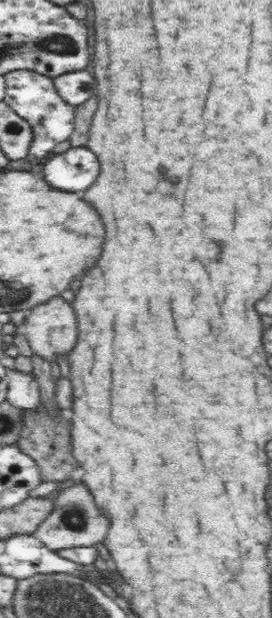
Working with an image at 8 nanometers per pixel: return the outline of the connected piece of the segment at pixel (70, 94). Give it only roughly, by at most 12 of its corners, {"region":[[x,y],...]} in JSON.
{"region":[[87,70],[56,77],[61,99],[79,106],[93,96]]}

